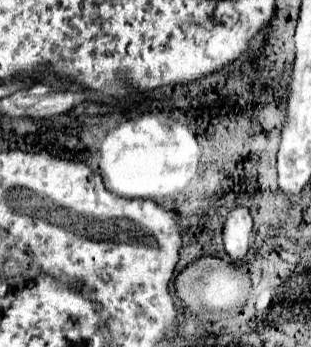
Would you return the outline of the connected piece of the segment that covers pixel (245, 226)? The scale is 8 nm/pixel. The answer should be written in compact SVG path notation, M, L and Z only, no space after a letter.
M234 207L224 221L224 249L234 261L242 261L250 247L252 217L246 207Z

